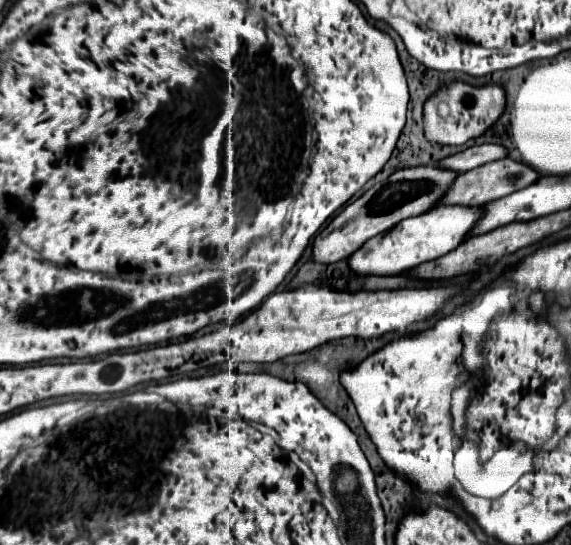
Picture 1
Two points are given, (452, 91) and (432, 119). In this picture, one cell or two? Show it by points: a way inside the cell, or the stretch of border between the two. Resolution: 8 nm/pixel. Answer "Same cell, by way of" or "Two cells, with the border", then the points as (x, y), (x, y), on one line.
Same cell, by way of (431, 108)

